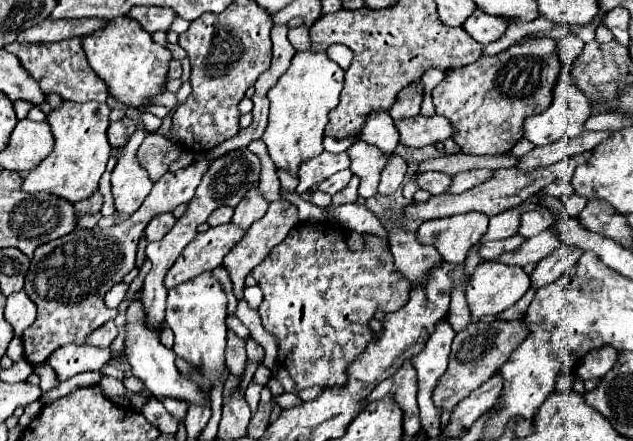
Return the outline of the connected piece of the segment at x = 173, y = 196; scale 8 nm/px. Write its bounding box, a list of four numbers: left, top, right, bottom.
[22,24,296,366]

